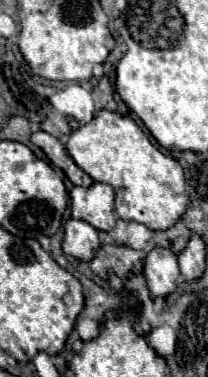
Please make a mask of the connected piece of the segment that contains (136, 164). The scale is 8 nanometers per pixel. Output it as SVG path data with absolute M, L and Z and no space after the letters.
M99 111L91 123L69 135L67 151L73 161L99 183L115 189L115 211L123 221L135 221L153 231L165 231L191 205L183 167L169 155L163 155L139 125L113 111Z

